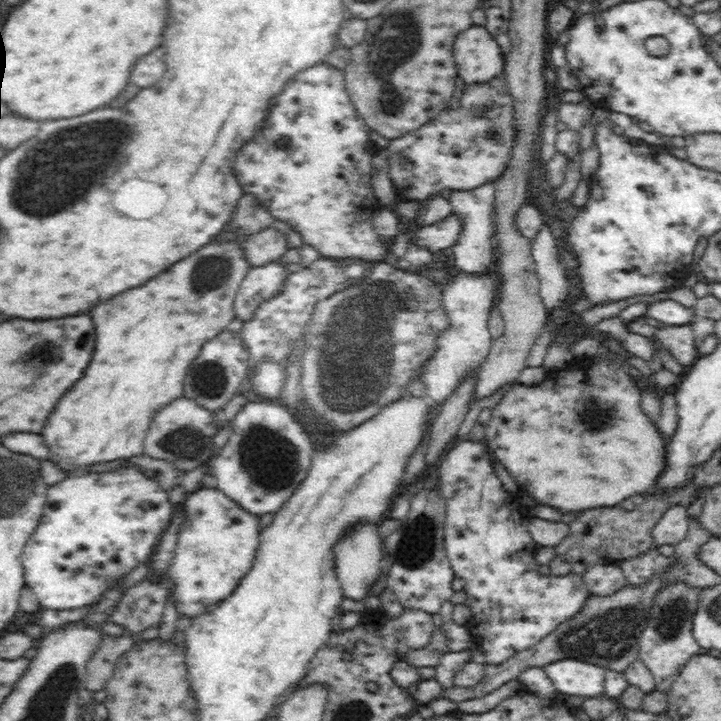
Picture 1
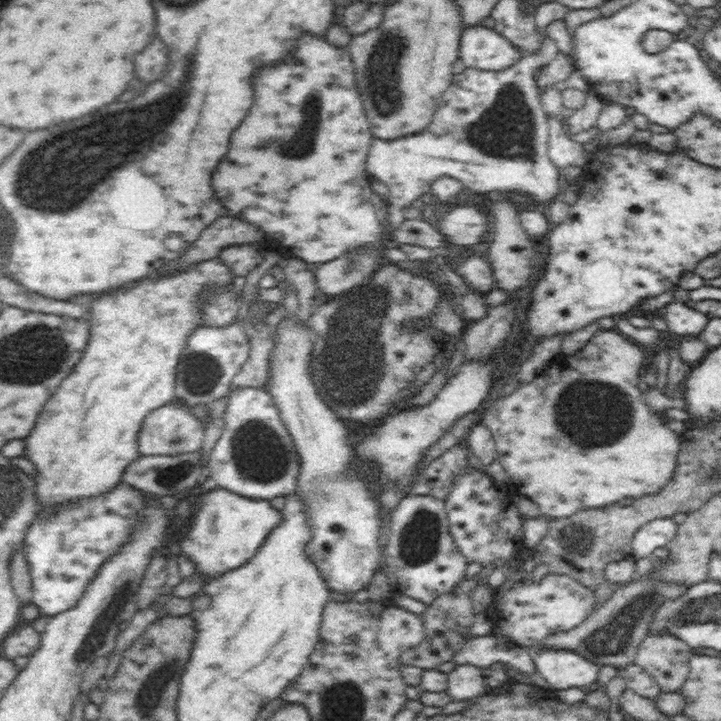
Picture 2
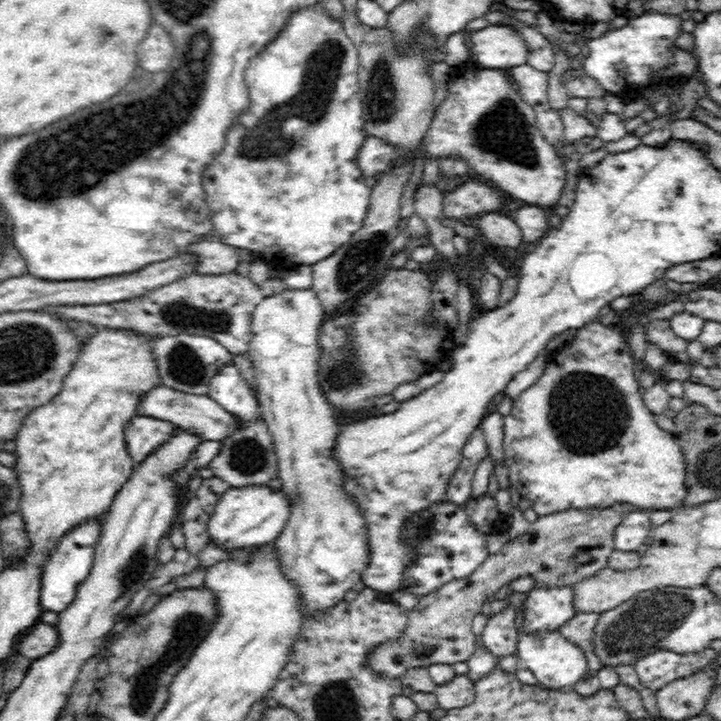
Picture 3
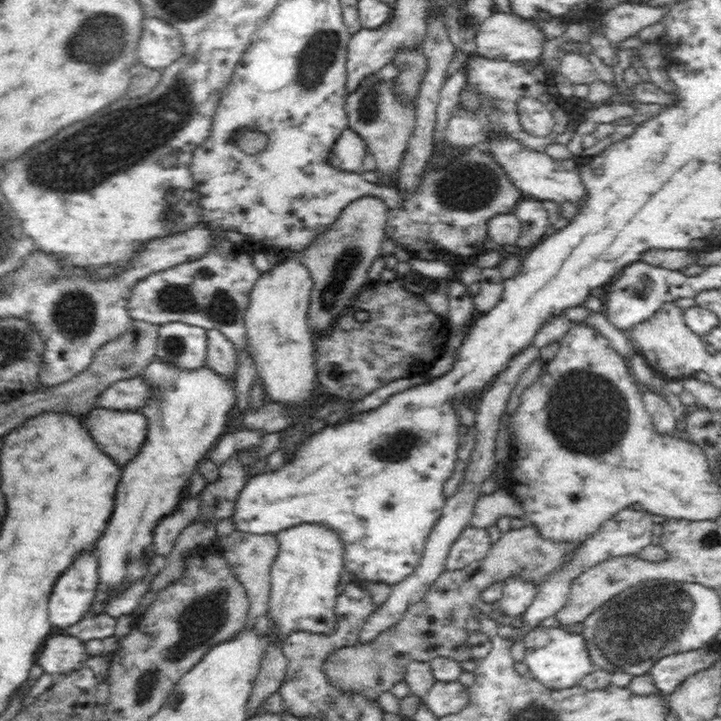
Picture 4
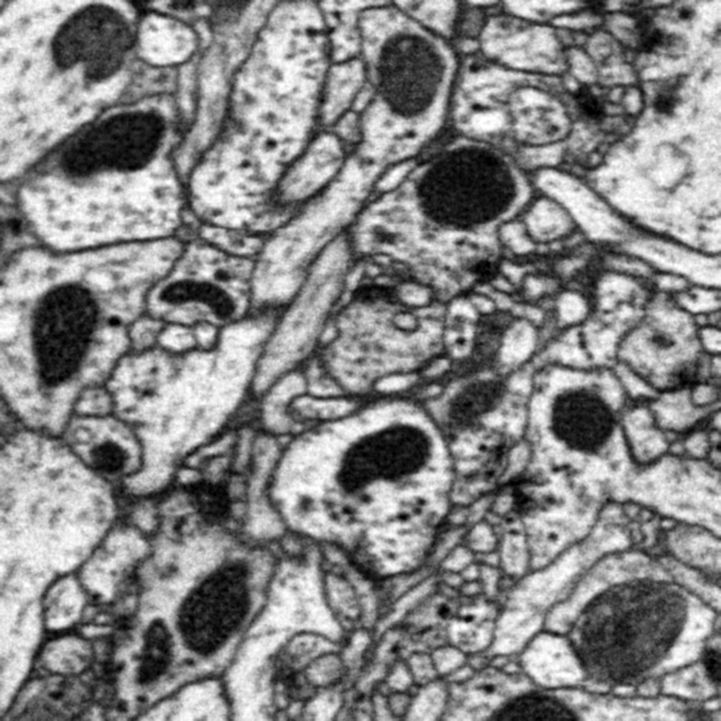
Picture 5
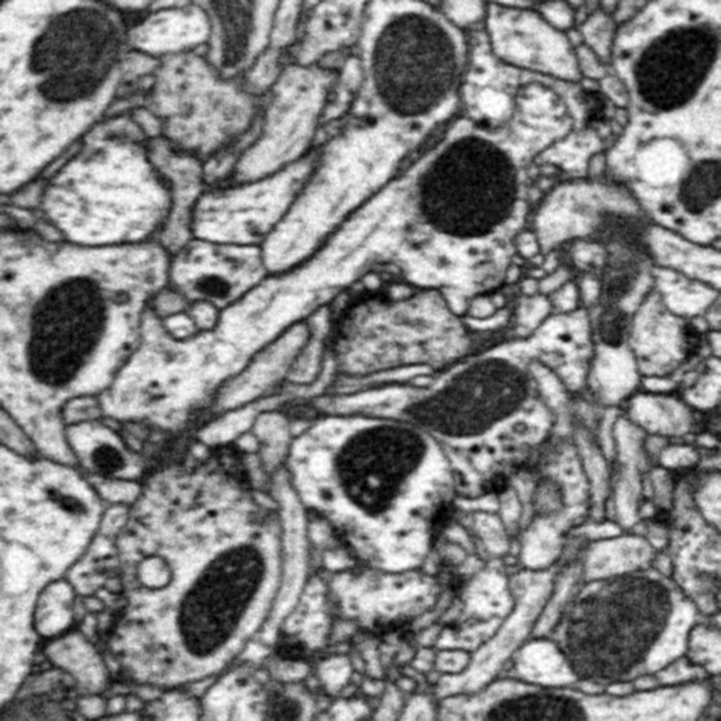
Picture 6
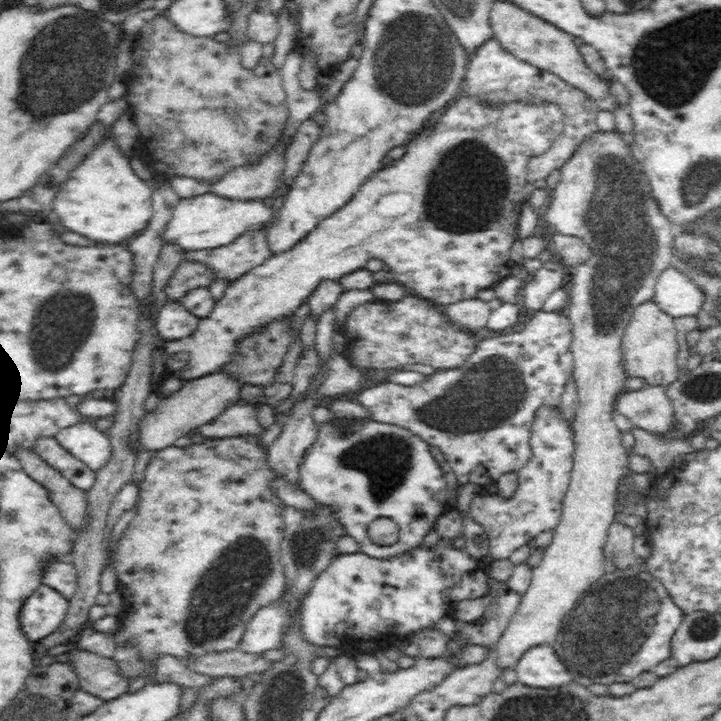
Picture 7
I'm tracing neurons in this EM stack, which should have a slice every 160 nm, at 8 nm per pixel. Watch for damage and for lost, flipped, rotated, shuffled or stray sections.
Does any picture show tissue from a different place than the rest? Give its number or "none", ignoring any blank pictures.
none

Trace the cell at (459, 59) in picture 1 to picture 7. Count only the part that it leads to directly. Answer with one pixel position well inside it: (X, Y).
(530, 39)

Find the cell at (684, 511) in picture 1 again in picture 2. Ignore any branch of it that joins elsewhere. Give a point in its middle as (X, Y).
(659, 533)

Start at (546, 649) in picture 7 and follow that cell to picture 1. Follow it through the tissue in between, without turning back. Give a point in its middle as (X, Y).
(574, 677)

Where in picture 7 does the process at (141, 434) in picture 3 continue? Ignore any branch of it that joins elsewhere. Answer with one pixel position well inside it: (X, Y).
(92, 447)

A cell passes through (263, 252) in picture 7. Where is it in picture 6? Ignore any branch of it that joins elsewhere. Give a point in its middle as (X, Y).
(221, 273)

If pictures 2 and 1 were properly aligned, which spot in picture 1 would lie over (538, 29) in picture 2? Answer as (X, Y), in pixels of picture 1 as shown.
(538, 29)

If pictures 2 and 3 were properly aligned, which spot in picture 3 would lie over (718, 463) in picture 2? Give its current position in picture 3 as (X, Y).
(710, 463)

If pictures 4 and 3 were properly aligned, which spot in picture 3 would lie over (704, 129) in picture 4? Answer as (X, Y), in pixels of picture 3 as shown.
(706, 137)

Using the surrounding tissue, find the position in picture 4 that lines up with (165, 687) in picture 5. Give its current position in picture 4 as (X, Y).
(167, 684)

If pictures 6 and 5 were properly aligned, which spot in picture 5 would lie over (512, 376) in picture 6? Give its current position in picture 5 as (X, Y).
(510, 379)

